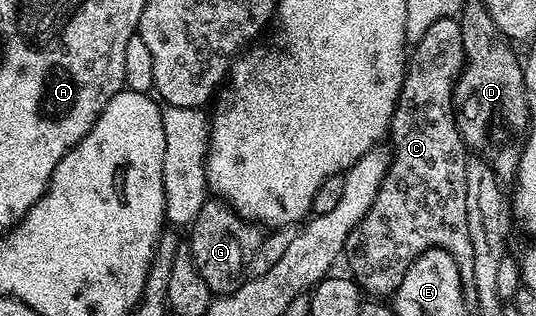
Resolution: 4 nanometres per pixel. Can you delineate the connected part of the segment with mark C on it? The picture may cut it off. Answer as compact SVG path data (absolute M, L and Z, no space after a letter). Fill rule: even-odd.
M455 17L434 20L426 36L419 38L411 47L406 62L404 83L390 127L392 162L382 180L382 188L378 188L378 196L374 196L370 212L366 212L364 219L352 229L344 245L343 257L348 258L351 277L361 291L372 293L369 295L388 296L388 278L395 277L398 283L402 280L408 266L415 260L412 234L428 234L432 226L440 226L442 222L448 222L448 230L452 230L452 222L466 218L466 164L469 155L456 126L456 115L452 112L452 88L463 71L464 41L459 21ZM408 206L412 206L412 222L404 218L404 210L408 210Z

